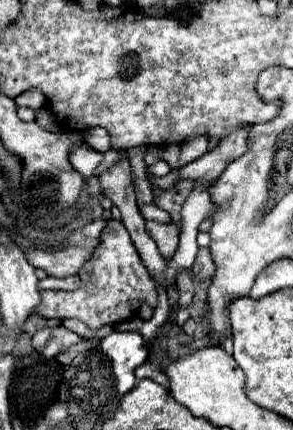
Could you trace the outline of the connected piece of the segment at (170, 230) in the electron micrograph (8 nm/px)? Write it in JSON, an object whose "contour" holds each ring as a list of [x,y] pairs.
{"contour":[[[147,221],[147,233],[149,237],[157,243],[159,253],[163,259],[171,259],[175,249],[177,249],[177,225],[175,223],[157,223],[157,221]]]}

